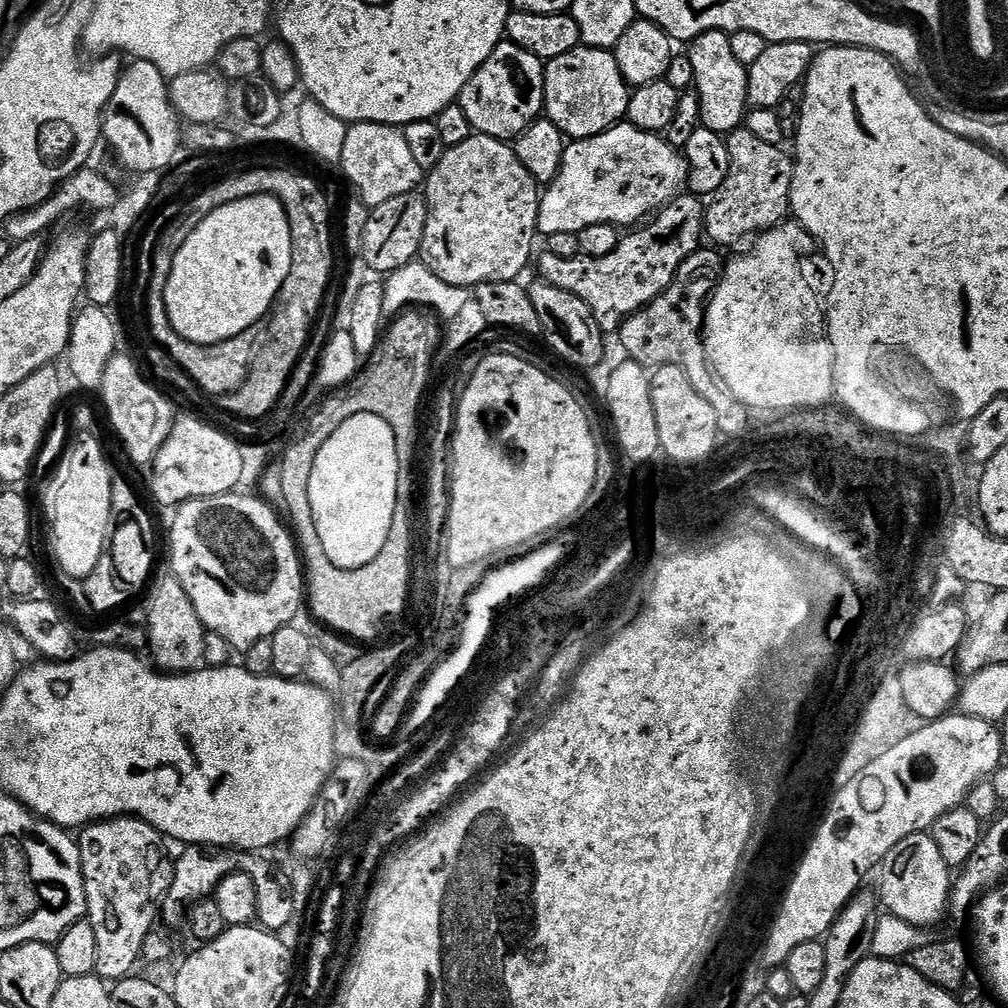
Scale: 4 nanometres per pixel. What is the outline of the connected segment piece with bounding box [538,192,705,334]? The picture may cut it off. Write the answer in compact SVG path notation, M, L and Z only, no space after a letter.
M689 192L681 193L666 204L648 222L650 223L648 226L643 225L639 230L629 231L632 233L629 236L625 235L619 246L610 254L605 256L579 254L570 258L560 258L557 254L545 251L544 257L540 260L539 279L545 280L550 286L558 286L558 290L570 290L570 294L582 298L582 302L590 306L598 326L605 334L619 333L624 320L664 293L676 279L680 265L701 247L704 238L704 209L705 205L699 197Z

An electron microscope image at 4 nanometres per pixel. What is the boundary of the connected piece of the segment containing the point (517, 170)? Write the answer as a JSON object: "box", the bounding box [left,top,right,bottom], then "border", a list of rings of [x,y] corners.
{"box":[418,134,542,290],"border":[[[473,134],[470,138],[466,138],[466,142],[462,142],[458,146],[445,151],[442,162],[438,162],[438,166],[434,166],[427,173],[427,188],[428,217],[426,218],[426,230],[422,234],[422,246],[420,247],[418,257],[419,263],[428,267],[442,282],[449,283],[450,286],[462,287],[469,290],[475,289],[477,285],[482,283],[515,281],[520,276],[518,275],[519,272],[527,266],[528,259],[532,256],[532,239],[537,239],[538,236],[536,223],[538,222],[538,210],[540,209],[540,197],[542,195],[538,182],[528,173],[526,166],[522,166],[522,162],[516,156],[515,147],[503,140],[495,140],[493,136]]]}

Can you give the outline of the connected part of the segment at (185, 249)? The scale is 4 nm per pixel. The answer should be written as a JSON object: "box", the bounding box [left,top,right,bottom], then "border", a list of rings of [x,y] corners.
{"box":[165,196,292,344],"border":[[[275,196],[244,197],[240,201],[230,202],[229,205],[224,205],[214,210],[190,234],[186,242],[182,243],[182,248],[178,250],[176,257],[173,259],[173,268],[170,270],[169,281],[166,282],[165,298],[166,310],[174,330],[178,330],[178,334],[182,334],[182,338],[186,338],[195,344],[217,344],[242,334],[247,328],[256,328],[259,325],[259,320],[262,319],[261,321],[263,321],[271,313],[274,301],[280,295],[286,282],[286,274],[290,274],[291,265],[292,239],[290,238],[290,222],[288,221],[286,210],[280,205]]]}

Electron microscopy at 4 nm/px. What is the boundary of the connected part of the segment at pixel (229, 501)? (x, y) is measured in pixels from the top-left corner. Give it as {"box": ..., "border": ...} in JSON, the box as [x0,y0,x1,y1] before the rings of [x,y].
{"box":[168,494,306,650],"border":[[[229,494],[226,496],[203,496],[197,500],[188,500],[185,504],[175,509],[176,517],[172,520],[172,529],[168,532],[168,556],[172,559],[171,575],[181,584],[182,589],[190,596],[190,601],[198,612],[198,618],[206,627],[209,633],[220,635],[229,643],[232,650],[247,650],[254,646],[254,642],[271,638],[276,631],[291,625],[296,620],[295,616],[300,612],[300,604],[306,600],[306,576],[302,571],[302,556],[298,551],[297,541],[293,533],[287,528],[284,529],[282,521],[276,517],[276,512],[269,501],[259,495],[236,496],[240,494]]]}

